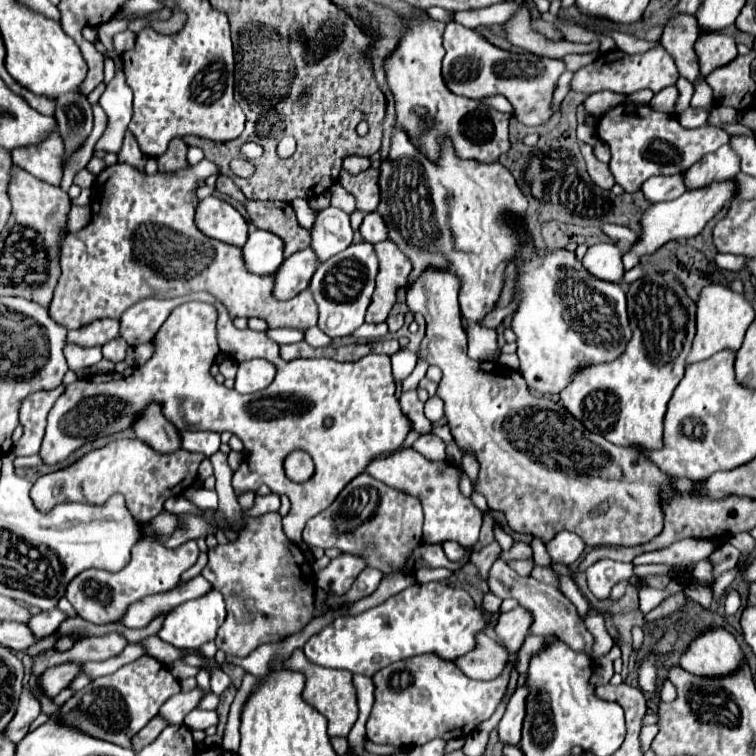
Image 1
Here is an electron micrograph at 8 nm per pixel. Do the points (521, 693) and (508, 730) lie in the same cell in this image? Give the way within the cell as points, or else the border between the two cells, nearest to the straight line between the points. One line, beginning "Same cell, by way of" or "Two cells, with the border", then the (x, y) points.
Same cell, by way of (513, 712)

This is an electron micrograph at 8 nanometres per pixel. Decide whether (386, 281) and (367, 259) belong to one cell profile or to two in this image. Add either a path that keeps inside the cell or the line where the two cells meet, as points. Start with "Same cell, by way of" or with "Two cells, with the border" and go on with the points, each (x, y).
Two cells, with the border (364, 323), (368, 307), (371, 305), (371, 298), (378, 274), (378, 258), (374, 245)

